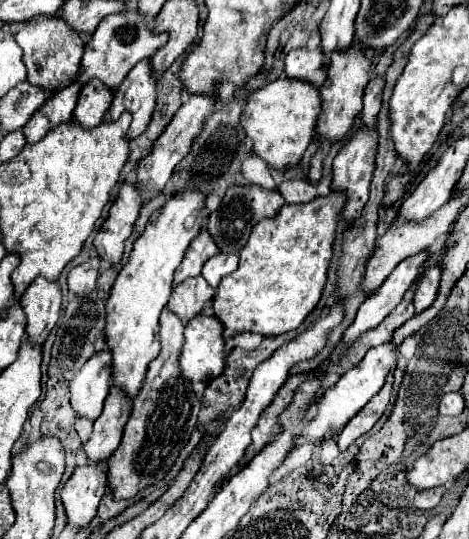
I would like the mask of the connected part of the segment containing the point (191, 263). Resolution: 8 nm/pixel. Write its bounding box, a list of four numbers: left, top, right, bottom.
[174,229,218,285]

